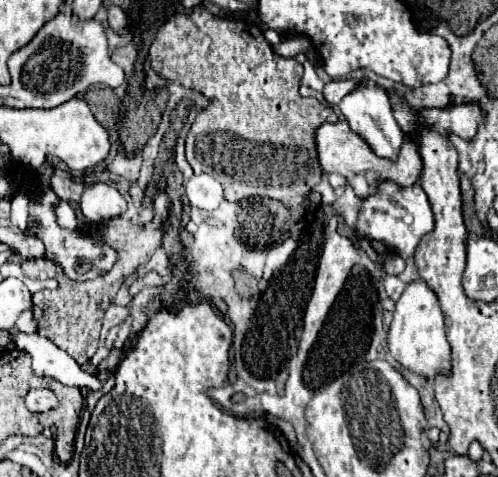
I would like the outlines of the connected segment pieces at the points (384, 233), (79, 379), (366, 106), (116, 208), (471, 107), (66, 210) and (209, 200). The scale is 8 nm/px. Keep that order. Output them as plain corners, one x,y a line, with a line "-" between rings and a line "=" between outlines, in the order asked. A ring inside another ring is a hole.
384,182
384,184
380,184
380,188
374,196
362,200
356,228
358,228
360,236
372,238
372,240
382,240
390,252
394,252
402,258
408,258
414,254
414,248
422,240
422,236
434,228
434,216
430,210
428,196
420,184
398,190
394,184
=
18,332
18,336
14,336
14,344
32,356
32,368
36,376
56,378
66,386
76,386
80,390
86,388
92,392
98,392
104,386
98,376
84,372
74,358
70,358
48,338
=
362,80
360,86
354,92
350,92
348,96
344,96
344,100
338,106
340,106
340,112
346,116
350,128
372,148
372,152
376,156
386,158
386,160
398,158
400,146
404,142
404,134
394,120
386,92
378,84
374,84
370,80
=
98,182
98,184
84,188
82,198
80,198
80,208
82,208
82,214
90,222
96,224
100,220
104,222
126,212
126,200
122,198
118,190
110,188
108,184
=
462,104
462,106
444,108
444,110
428,108
428,110
422,110
418,116
422,124
428,124
428,126
438,124
442,130
452,130
454,134
470,140
476,134
482,112
476,104
=
60,202
58,204
58,210
56,210
56,220
58,220
58,224
62,226
62,228
76,228
76,214
74,214
74,210
72,210
72,206
68,204
68,202
=
198,174
186,182
184,198
188,206
200,208
200,210
216,210
224,200
224,188
214,176

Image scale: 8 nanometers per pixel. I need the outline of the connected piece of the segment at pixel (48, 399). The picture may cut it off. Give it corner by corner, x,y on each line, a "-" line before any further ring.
38,388
26,394
26,406
30,412
48,412
56,408
56,404
58,404
58,398
50,388

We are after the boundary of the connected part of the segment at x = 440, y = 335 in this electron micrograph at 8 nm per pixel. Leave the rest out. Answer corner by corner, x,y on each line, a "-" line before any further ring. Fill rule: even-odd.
424,280
408,284
396,302
394,320
388,332
388,348
394,360
398,360
406,370
424,376
430,382
434,382
436,376
450,376
450,344
444,332
444,316
436,294

